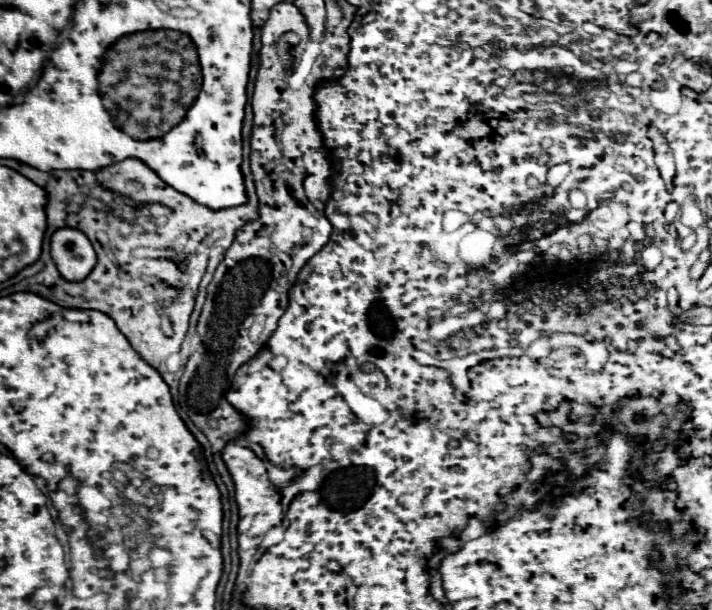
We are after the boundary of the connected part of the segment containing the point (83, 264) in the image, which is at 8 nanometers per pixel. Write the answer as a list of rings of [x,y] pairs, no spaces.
[[[60,228],[52,236],[52,260],[68,282],[82,282],[96,266],[96,252],[80,230]]]

